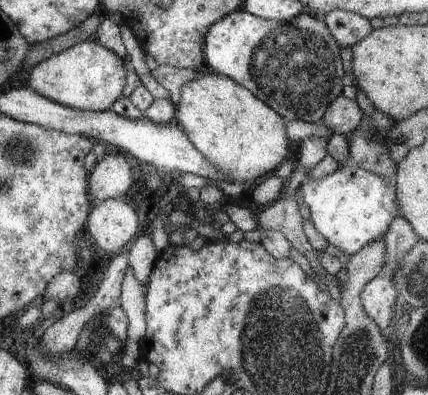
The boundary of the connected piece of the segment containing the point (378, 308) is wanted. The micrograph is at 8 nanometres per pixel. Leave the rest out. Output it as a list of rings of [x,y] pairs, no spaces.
[[[380,275],[376,278],[373,278],[364,286],[362,292],[360,293],[362,308],[366,311],[366,314],[384,331],[387,331],[391,328],[393,324],[393,319],[397,314],[395,306],[399,298],[399,291],[395,286],[394,281],[390,280],[389,277]]]

